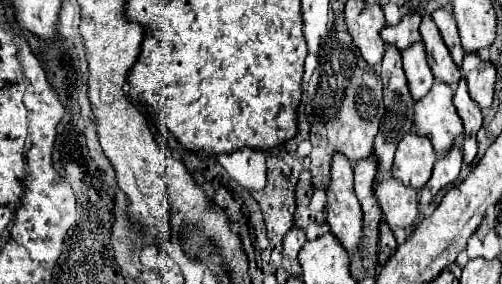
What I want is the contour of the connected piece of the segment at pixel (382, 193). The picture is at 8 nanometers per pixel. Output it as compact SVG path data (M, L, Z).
M395 178L383 180L375 188L375 198L383 210L383 218L391 230L411 228L419 214L417 190L399 184Z

